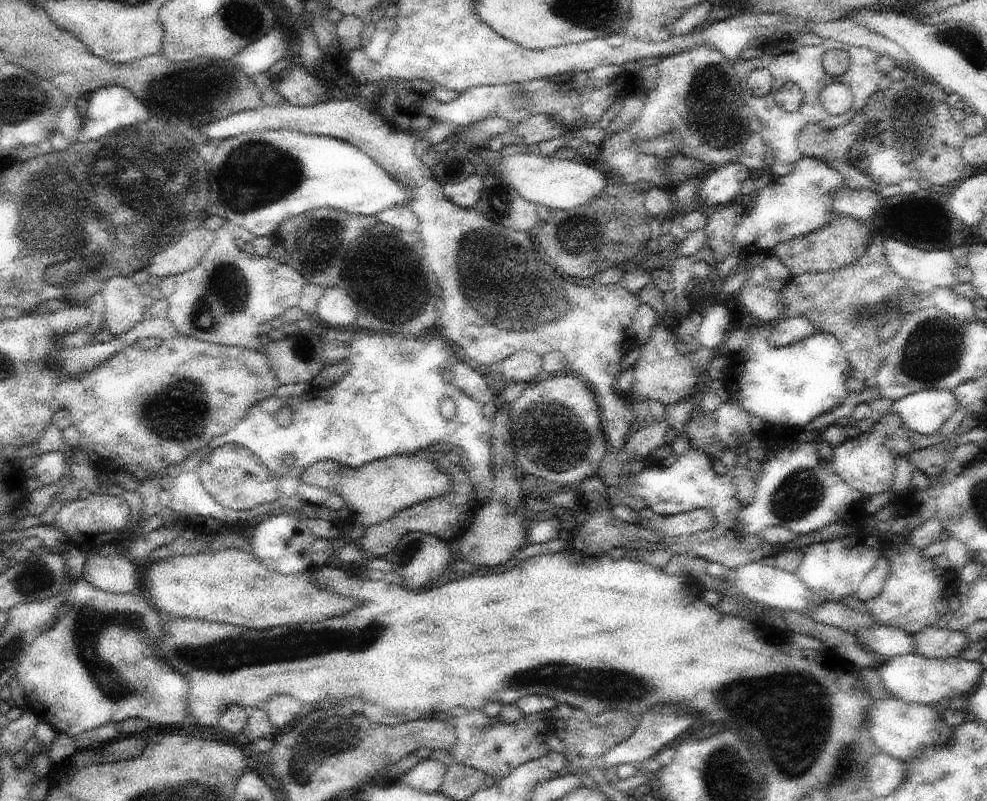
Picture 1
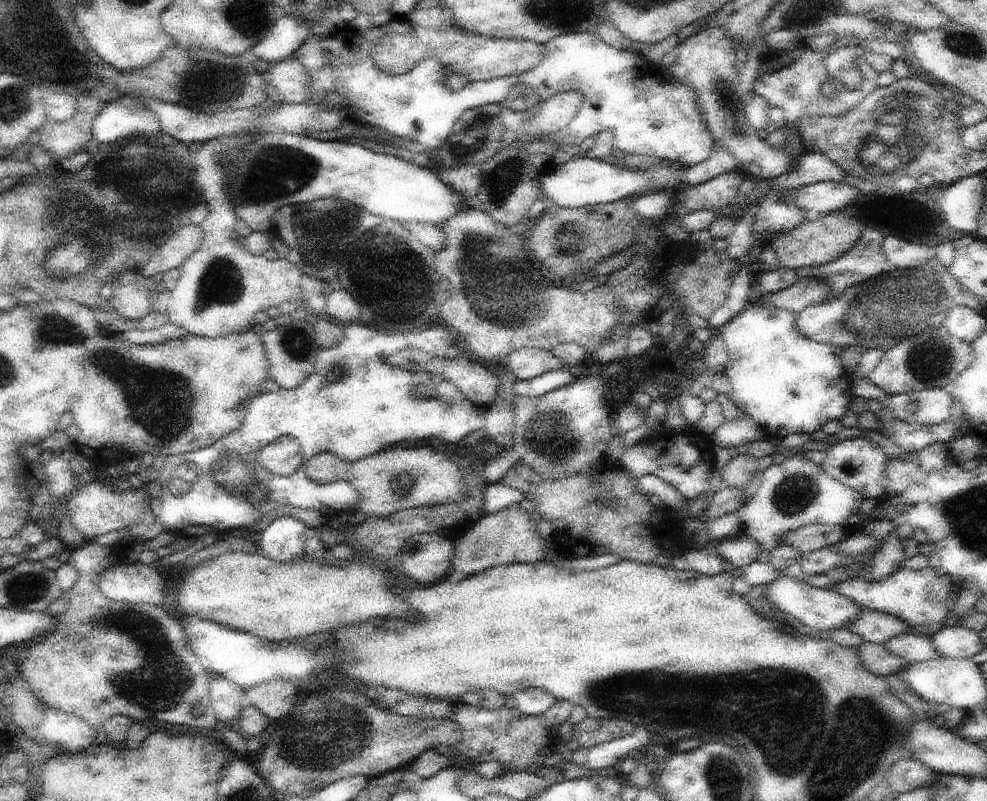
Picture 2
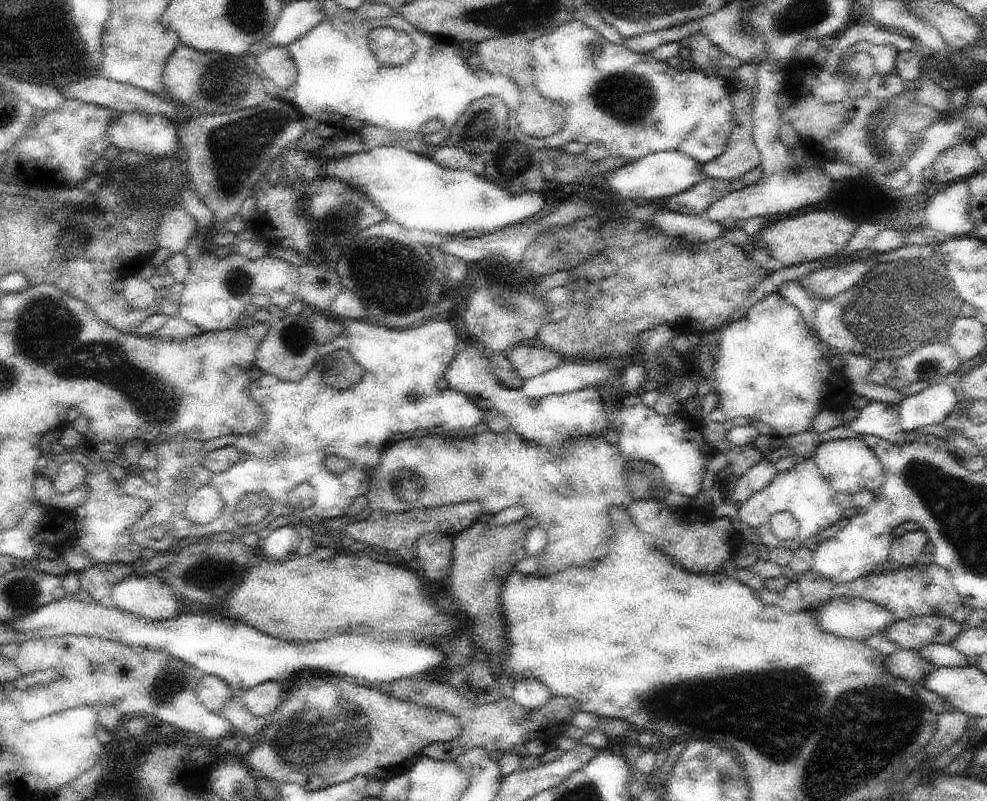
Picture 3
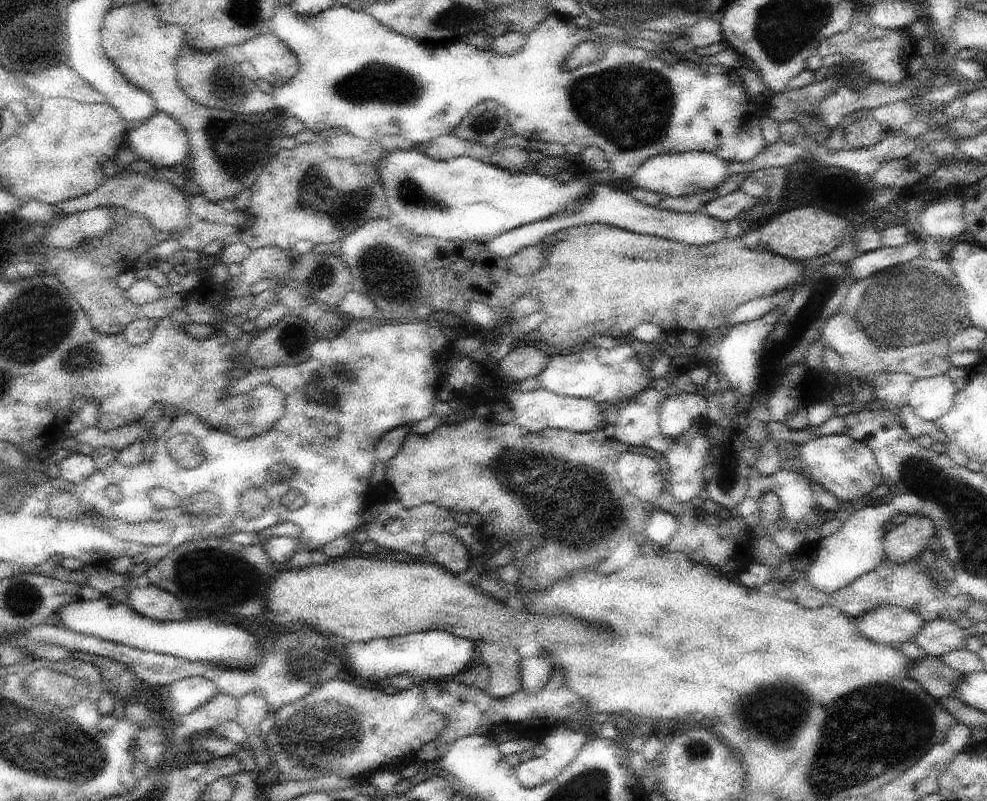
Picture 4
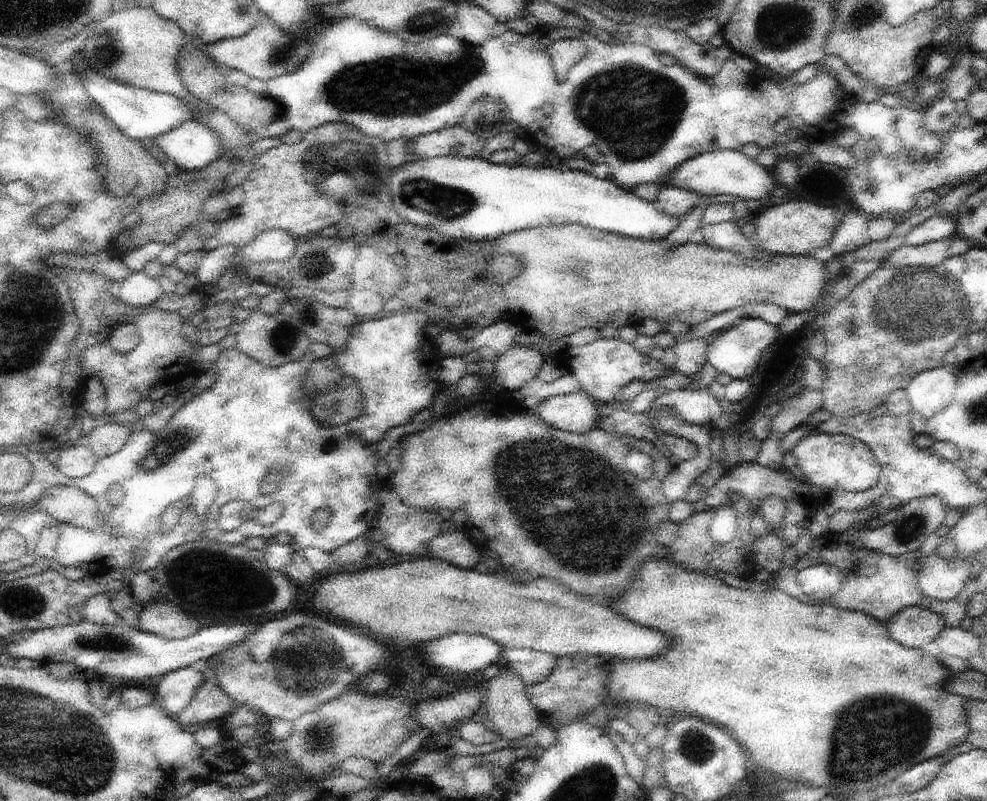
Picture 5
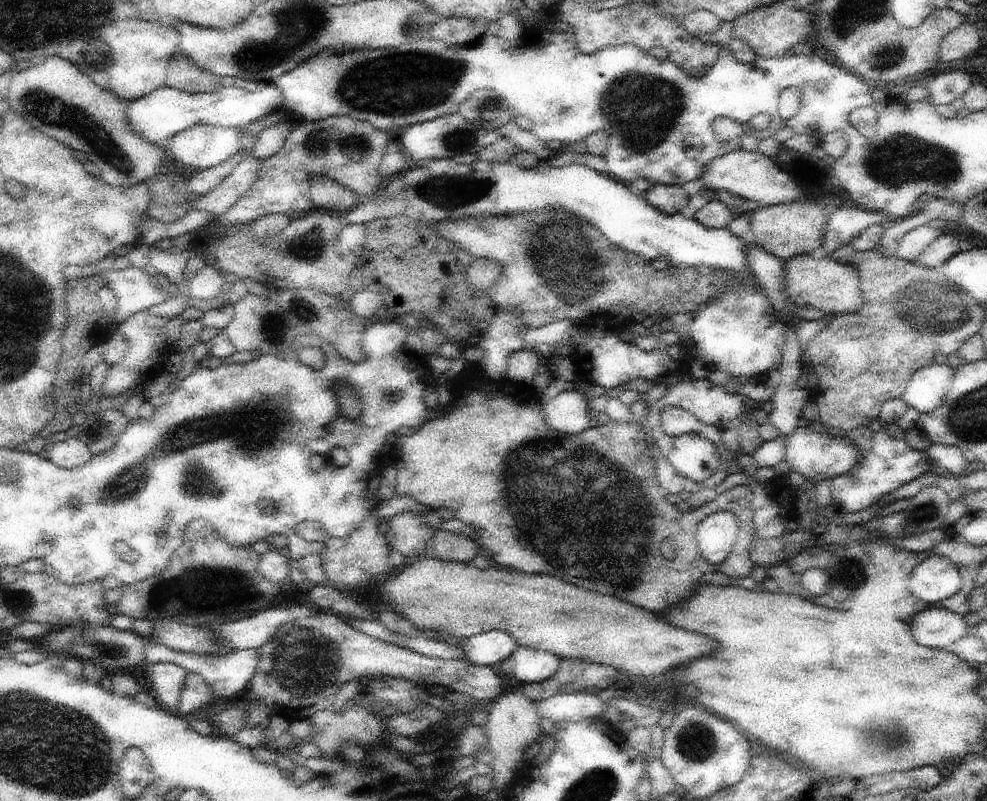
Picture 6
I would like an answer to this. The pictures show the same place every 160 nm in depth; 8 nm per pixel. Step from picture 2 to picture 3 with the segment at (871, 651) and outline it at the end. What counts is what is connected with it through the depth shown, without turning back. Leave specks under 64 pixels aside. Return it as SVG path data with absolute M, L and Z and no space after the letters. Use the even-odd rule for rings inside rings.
M914 649L892 651L892 654L885 656L883 666L892 676L924 686L927 676L935 669L934 665L925 661Z

